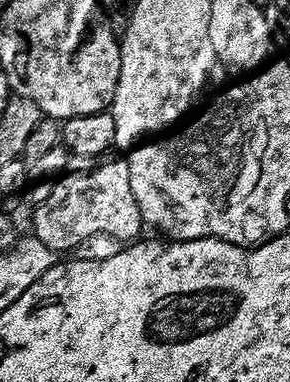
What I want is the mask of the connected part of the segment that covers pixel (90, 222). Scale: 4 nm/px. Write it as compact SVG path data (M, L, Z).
M107 157L94 165L84 166L87 167L84 171L68 170L52 182L49 197L45 197L45 201L34 204L33 207L35 216L31 219L30 230L37 240L47 245L51 250L70 253L75 246L81 245L81 241L85 241L97 233L117 237L120 241L135 241L144 234L144 232L142 233L145 230L143 214L137 205L137 197L133 197L133 185L129 181L127 160L123 157L111 158Z

